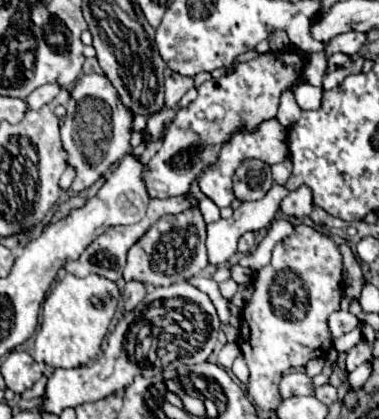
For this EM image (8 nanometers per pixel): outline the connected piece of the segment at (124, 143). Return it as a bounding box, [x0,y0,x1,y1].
[60,74,134,192]

